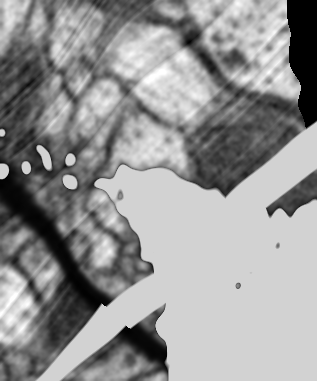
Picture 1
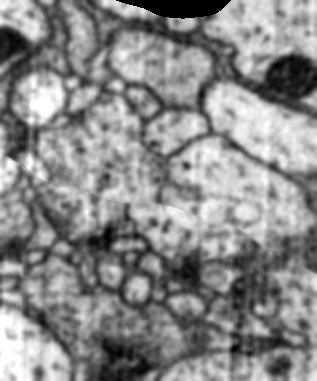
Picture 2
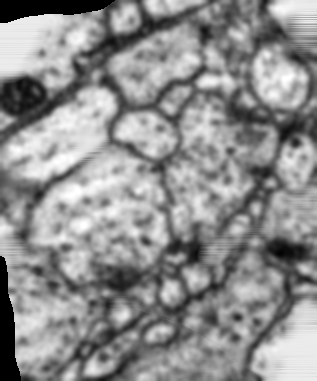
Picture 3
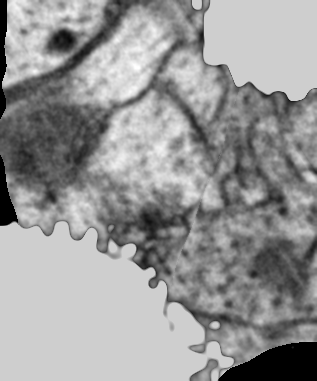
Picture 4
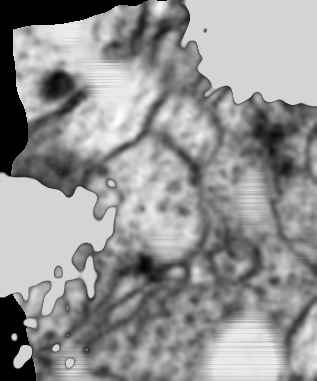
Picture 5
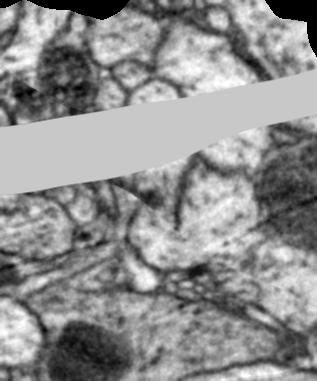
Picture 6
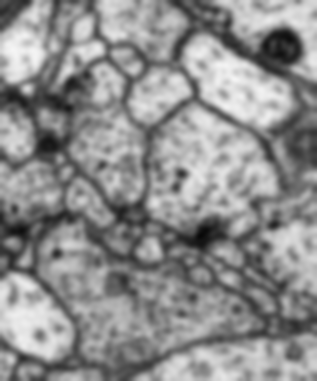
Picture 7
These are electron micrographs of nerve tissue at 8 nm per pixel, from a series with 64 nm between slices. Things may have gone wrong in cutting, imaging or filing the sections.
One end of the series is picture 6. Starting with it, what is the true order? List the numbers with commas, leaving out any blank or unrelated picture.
6, 1, 4, 5, 7, 3, 2

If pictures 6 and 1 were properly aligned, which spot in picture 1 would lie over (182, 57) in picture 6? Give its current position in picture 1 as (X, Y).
(122, 47)

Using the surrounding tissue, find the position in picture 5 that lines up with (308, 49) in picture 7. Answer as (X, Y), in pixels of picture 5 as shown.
(28, 91)

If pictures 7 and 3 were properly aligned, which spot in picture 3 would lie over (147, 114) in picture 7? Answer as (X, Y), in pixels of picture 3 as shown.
(164, 150)

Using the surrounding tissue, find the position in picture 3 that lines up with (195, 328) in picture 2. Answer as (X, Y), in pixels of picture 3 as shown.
(151, 364)

